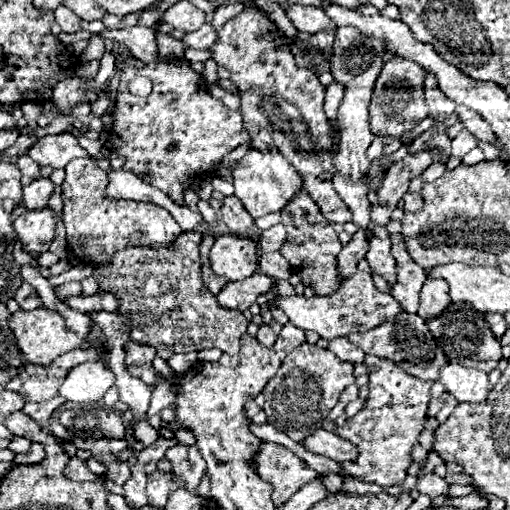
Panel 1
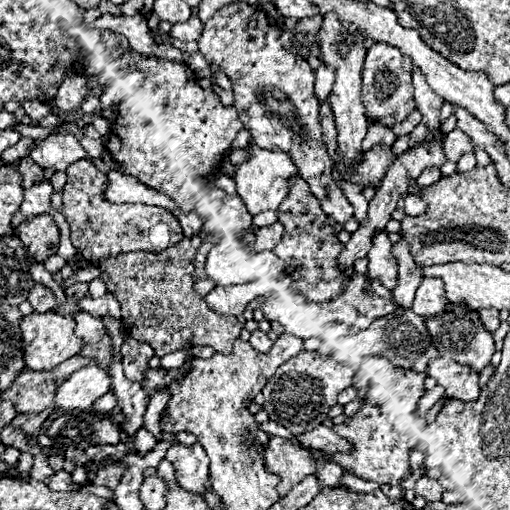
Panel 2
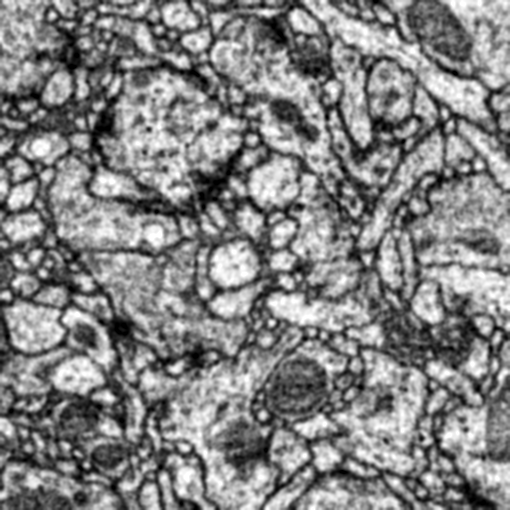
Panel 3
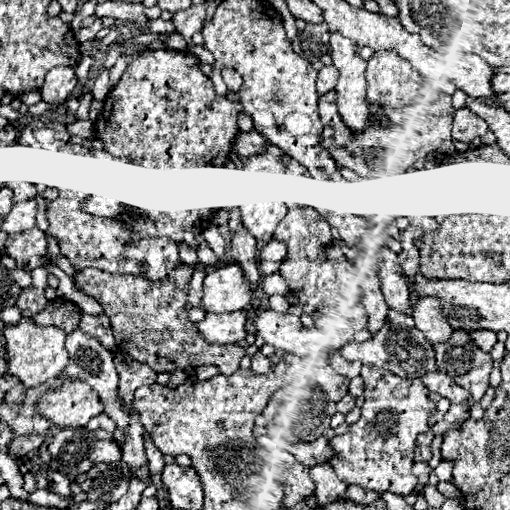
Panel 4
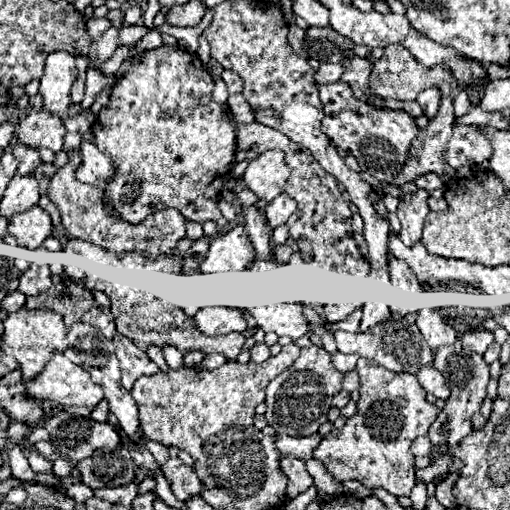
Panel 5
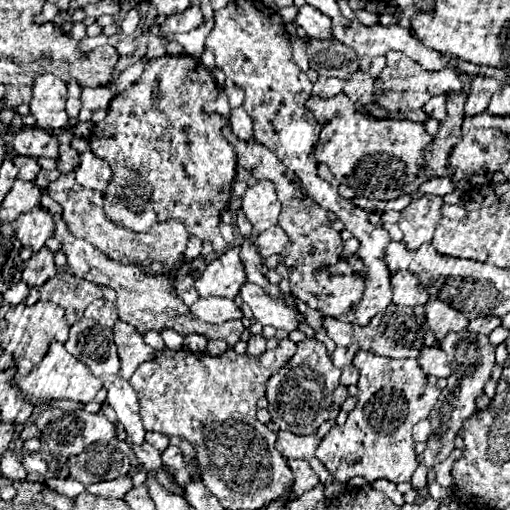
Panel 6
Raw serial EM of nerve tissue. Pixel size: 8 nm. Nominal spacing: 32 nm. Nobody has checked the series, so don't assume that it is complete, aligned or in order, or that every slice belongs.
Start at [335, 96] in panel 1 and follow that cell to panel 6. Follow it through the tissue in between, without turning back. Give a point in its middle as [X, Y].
[325, 87]

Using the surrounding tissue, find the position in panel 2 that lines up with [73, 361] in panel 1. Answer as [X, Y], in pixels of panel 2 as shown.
[77, 366]

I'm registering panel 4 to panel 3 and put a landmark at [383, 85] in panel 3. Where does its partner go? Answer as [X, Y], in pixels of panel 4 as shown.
[382, 75]

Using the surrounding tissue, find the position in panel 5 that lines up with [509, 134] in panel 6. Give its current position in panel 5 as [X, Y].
[498, 130]

